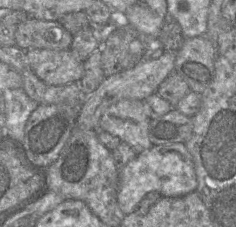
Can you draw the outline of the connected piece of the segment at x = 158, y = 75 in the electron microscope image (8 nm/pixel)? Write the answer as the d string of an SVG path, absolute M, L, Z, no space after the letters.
M165 51L163 55L156 59L142 59L133 67L123 70L114 75L105 77L99 87L89 96L80 110L77 117L77 125L81 129L98 129L100 118L104 111L112 104L123 100L133 99L144 101L148 96L155 93L159 85L173 71L175 71L176 52Z

